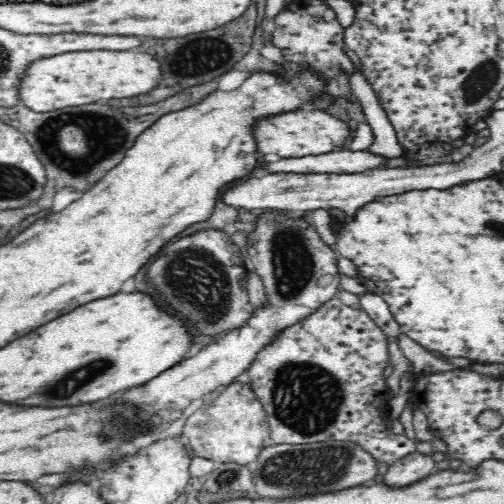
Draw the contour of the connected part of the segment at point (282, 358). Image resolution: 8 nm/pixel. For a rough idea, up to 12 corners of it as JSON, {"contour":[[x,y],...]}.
{"contour":[[330,298],[248,368],[270,436],[354,442],[392,432],[388,334]]}

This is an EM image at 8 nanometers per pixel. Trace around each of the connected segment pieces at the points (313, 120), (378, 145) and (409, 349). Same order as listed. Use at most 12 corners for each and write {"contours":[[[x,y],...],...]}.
{"contours":[[[300,108],[258,128],[262,154],[328,154],[348,122]],[[366,74],[348,76],[362,104],[374,144],[368,152],[386,160],[400,158],[396,130]],[[404,332],[396,340],[404,356],[414,362],[414,372],[440,374],[456,370],[436,358]]]}

